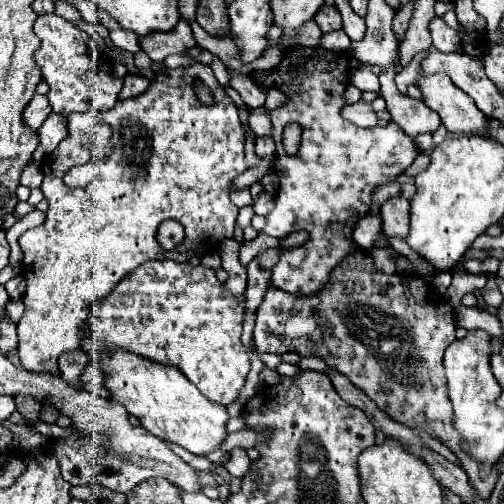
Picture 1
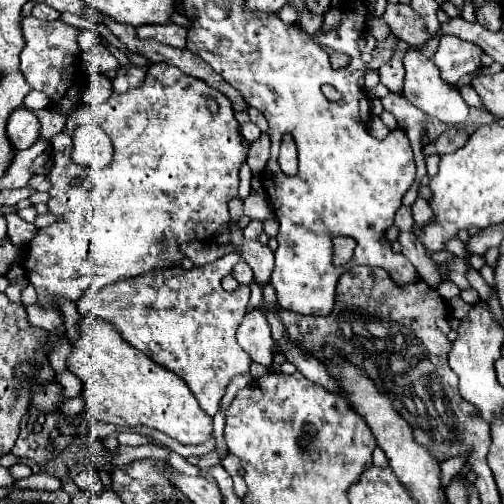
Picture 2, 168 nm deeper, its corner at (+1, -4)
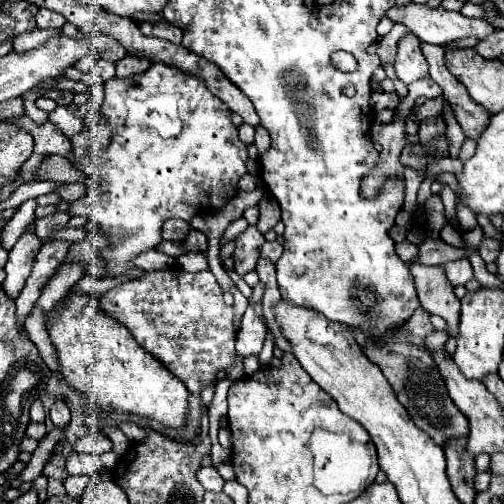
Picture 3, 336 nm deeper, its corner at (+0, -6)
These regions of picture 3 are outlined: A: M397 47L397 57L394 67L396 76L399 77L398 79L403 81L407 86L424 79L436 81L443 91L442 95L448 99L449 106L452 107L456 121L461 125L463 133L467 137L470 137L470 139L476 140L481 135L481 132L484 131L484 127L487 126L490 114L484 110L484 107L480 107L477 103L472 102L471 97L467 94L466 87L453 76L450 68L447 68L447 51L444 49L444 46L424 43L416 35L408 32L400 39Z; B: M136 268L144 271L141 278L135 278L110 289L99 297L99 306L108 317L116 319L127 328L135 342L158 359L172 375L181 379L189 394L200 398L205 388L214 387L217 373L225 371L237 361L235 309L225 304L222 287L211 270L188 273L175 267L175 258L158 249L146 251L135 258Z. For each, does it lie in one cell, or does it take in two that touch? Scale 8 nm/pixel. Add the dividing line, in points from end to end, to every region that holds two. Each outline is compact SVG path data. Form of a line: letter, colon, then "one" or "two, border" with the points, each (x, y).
A: two, border (420, 40), (419, 50), (428, 63), (427, 75), (429, 78)
B: two, border (174, 267), (159, 269), (144, 272)

